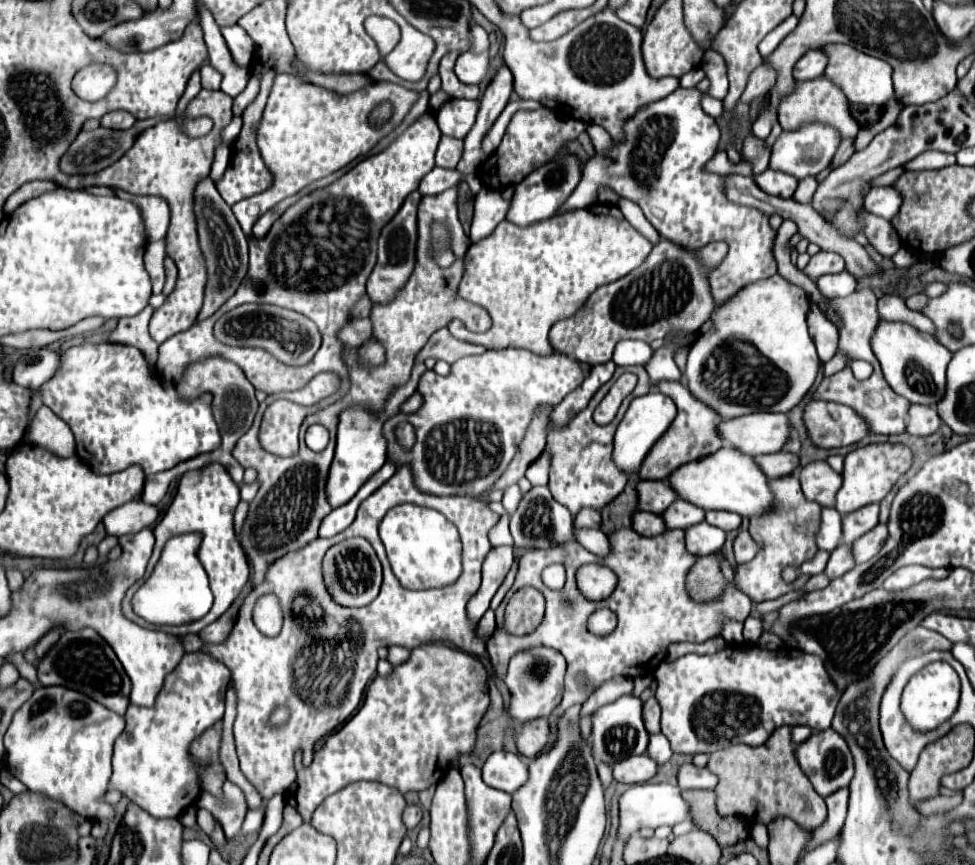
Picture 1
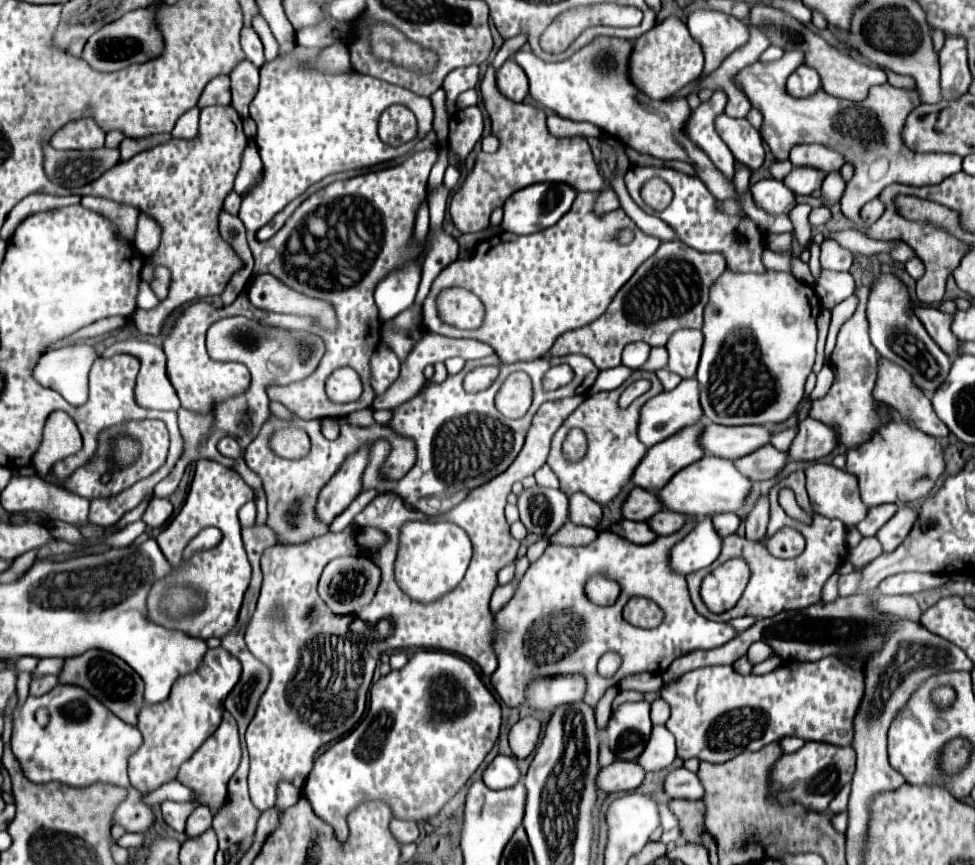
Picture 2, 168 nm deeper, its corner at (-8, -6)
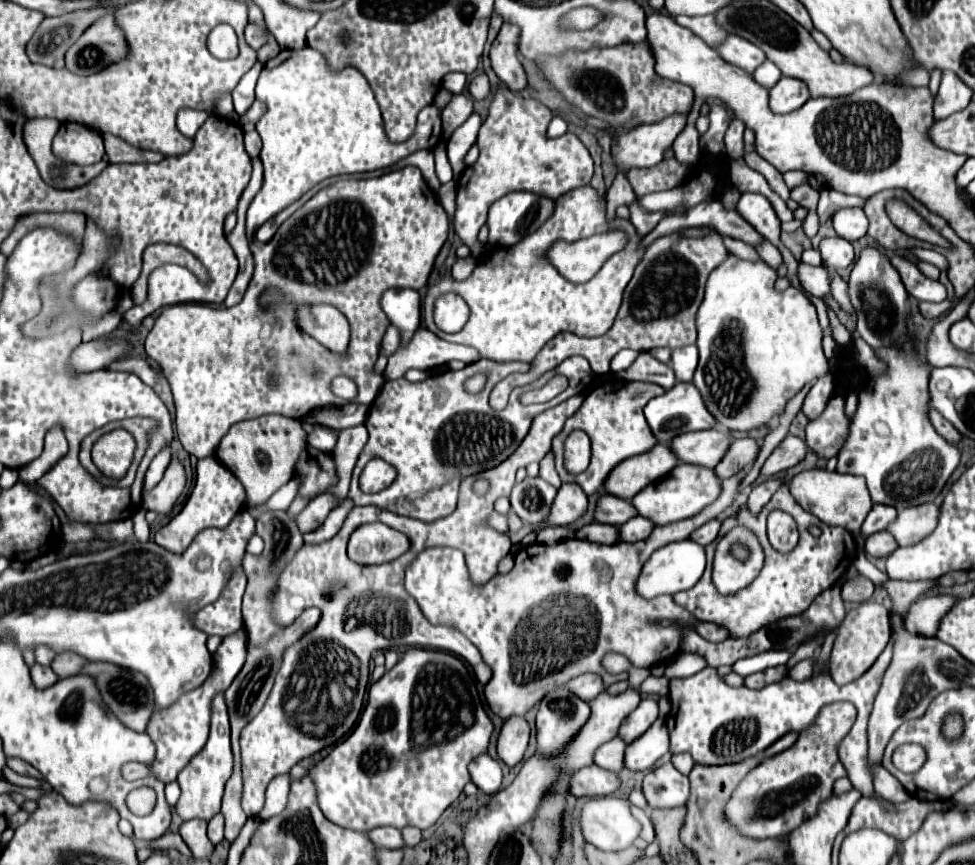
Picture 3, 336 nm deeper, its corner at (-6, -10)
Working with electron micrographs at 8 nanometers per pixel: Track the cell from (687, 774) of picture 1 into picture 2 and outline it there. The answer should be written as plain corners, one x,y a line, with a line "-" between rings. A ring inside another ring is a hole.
680,767
666,775
664,793
670,799
700,799
704,795
704,787
700,787
696,773

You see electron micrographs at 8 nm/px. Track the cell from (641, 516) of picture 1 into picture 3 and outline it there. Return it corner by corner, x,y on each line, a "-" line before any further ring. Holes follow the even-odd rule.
590,523
586,527
582,527
580,531
576,531
578,539
590,539
594,543
604,543
604,545
612,545
620,541
620,531
618,527
610,527
604,523

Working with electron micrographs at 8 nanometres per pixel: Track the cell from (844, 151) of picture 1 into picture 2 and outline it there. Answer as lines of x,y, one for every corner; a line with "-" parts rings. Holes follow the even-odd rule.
832,173
824,179
824,185
822,185
822,203
824,207
830,207
834,203
840,201
842,193
844,193
844,181
840,177
840,173

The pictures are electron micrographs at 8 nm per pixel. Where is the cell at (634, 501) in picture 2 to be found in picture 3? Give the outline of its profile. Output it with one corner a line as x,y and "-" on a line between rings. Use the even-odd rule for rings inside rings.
614,495
600,497
598,507
596,507
596,521
616,525
616,527
630,521
636,515
638,515
638,511
634,509
632,501
626,501
626,499
614,497

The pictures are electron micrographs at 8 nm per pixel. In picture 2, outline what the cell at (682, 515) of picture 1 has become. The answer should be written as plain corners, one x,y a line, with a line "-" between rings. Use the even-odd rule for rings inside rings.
662,509
660,513
652,515
652,519
648,519
646,523
652,531
656,531
656,535
670,535
672,531
678,531
688,519
694,519
694,517
686,517
686,515

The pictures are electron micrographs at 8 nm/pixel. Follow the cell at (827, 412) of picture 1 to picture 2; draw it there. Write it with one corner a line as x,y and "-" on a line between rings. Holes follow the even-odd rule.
808,417
798,425
798,433
788,449
788,457
792,461
816,461
828,455
836,443
838,435
832,431
832,427
826,427
820,421

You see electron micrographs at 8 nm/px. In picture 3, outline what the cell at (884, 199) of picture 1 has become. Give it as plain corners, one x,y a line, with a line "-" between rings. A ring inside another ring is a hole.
852,207
852,209
840,209
834,215
834,229
840,237
848,241
856,241
866,235
868,231
868,219
862,207

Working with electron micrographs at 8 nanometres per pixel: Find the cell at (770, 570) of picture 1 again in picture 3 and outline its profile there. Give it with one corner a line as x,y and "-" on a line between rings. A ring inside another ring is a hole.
784,483
770,499
770,503
762,509
762,513
758,517
750,515
750,511
746,507
740,509
738,517
726,519
722,523
722,531
720,535
726,535
726,531
730,531
732,527
746,527
748,531
752,531
762,549
764,549
764,567
760,571
760,575
754,579
754,583
750,583
746,589
738,591
736,595
730,597
722,597
718,595
718,591
714,589
712,582
712,561
714,559
714,551
716,551
716,543
706,545
706,555
708,555
708,565
706,565
702,579
690,589
690,591
680,591
678,595
674,595
674,601
678,605
682,605
684,609
688,609
698,621
712,621
718,625
724,625
730,629
732,637
748,637
750,633
758,631
760,627
764,627
766,623
772,623
776,619
788,617
788,615
800,615
802,611
806,611
810,607
810,603
826,589
830,589
838,579
846,573
846,569
850,567
854,555
856,555
856,541
854,537
842,529
842,527
830,527
826,523
822,523
818,517
810,515
808,511
804,511
800,507
800,503
790,495
788,491
788,483
-
772,511
784,511
788,515
794,517
794,521
798,523
798,531
800,531
800,541
796,545
796,549
788,555
782,555
778,551
772,549
772,545
768,543
766,537
766,519
-
808,525
818,525
822,529
822,537
812,537
808,533

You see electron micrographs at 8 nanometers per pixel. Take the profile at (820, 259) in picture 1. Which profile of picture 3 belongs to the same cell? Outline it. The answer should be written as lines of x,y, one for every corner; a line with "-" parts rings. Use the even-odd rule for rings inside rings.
830,237
830,239
822,239
820,241
820,253
822,253
822,261
828,267
838,269
846,269
852,261
854,261
854,249
852,243
842,239
842,237

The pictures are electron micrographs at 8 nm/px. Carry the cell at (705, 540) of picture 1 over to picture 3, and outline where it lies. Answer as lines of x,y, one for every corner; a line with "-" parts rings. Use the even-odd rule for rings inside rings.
692,539
670,543
654,551
652,557
646,561
646,567
638,577
638,593
646,599
652,599
658,595
676,595
678,591
686,591
694,587
702,577
704,567
706,567
706,551
700,543
692,543

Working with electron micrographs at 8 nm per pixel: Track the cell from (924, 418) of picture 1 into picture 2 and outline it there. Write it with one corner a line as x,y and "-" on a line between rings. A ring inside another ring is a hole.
878,357
878,377
876,377
876,385
872,391
872,397
878,401
884,401
888,405
894,405
904,417
910,417
912,423
916,423
916,427
920,427
924,433
932,435
932,437
946,437
950,431
948,427
938,419
938,415
932,409
930,399
924,395
924,391
920,391
914,383
912,383
912,375
908,371
904,371
904,367
898,367
896,363

